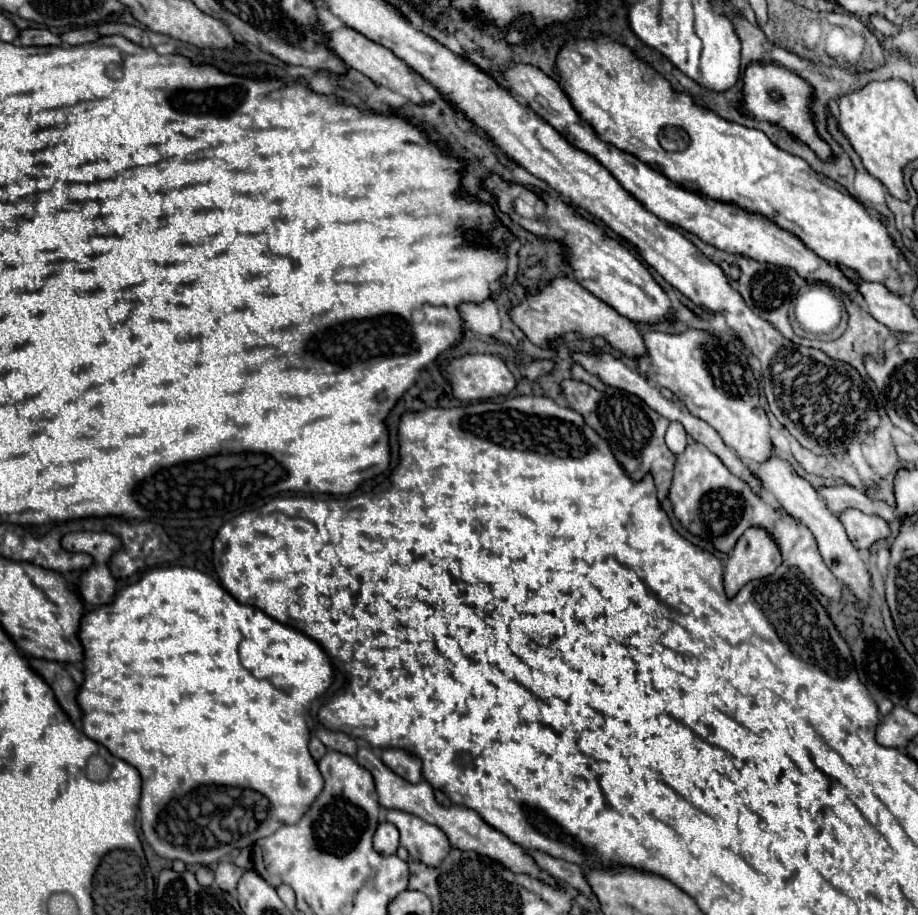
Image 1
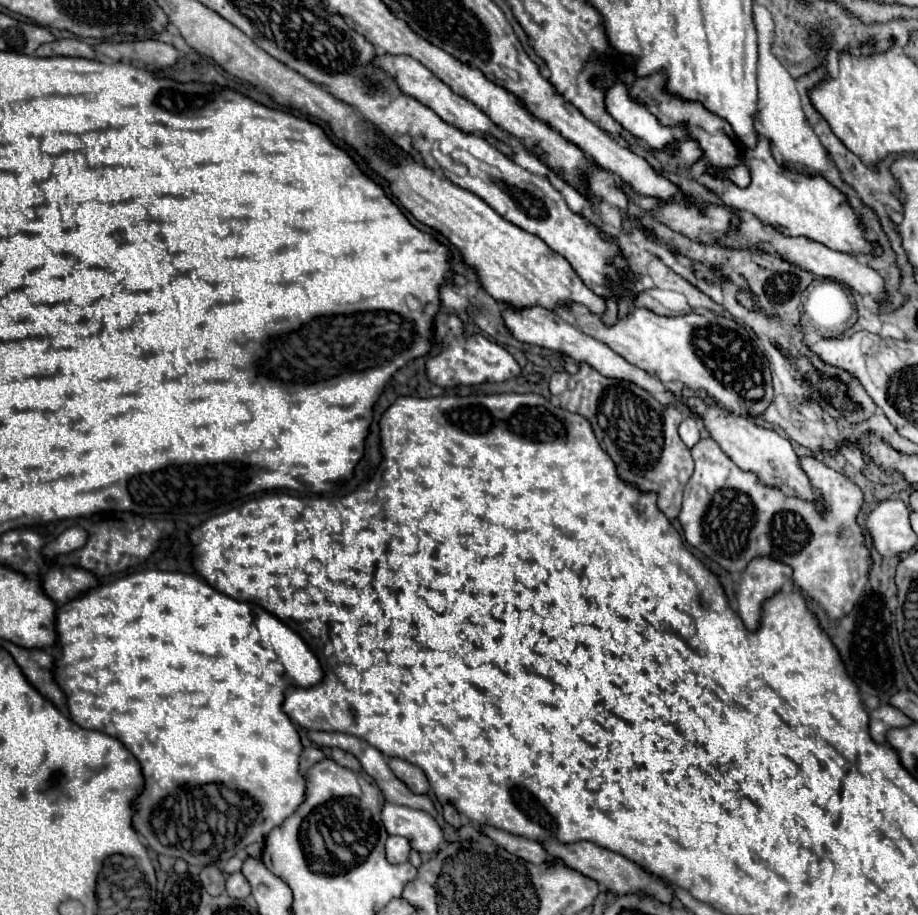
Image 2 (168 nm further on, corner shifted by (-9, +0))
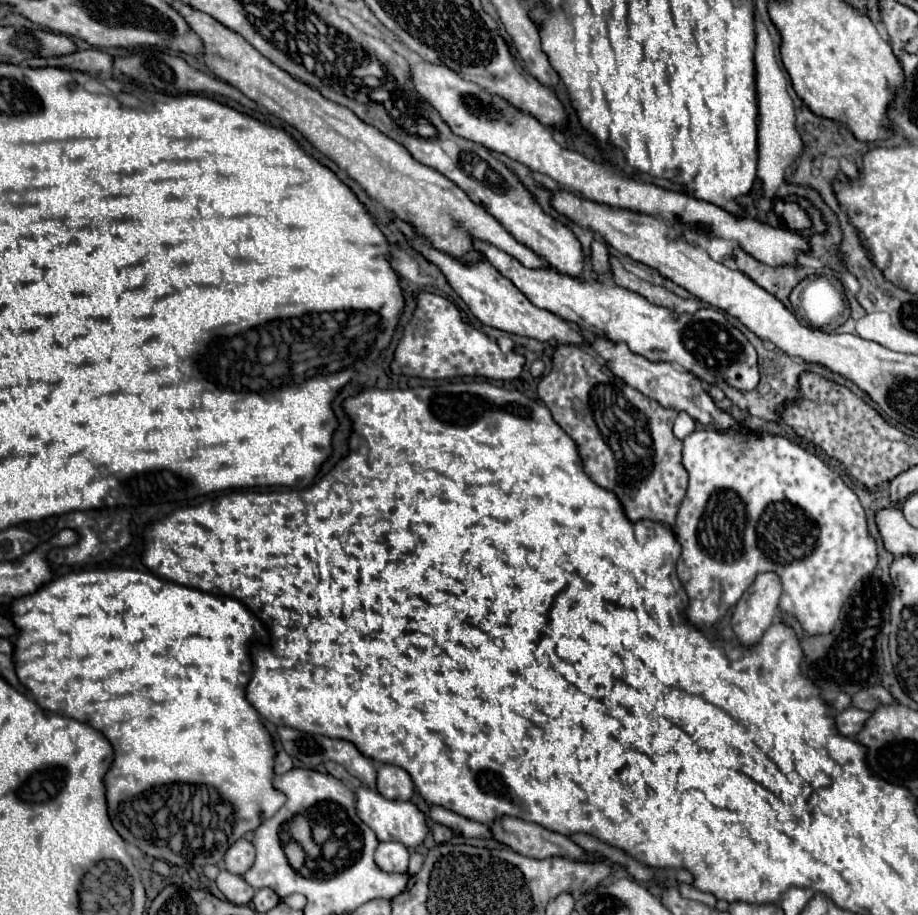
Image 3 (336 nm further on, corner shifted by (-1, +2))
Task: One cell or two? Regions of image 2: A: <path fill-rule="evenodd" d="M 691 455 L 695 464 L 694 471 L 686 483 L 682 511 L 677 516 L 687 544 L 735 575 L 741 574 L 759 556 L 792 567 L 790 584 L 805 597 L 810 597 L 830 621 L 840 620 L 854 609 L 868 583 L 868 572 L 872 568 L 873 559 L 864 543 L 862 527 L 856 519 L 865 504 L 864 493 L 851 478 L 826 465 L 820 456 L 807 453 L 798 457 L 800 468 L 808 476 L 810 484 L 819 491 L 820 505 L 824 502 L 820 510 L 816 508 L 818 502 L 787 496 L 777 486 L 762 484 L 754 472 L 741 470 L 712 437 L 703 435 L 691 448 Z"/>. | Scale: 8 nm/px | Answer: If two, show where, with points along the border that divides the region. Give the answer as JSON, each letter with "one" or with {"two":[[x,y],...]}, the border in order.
{"A":"one"}

